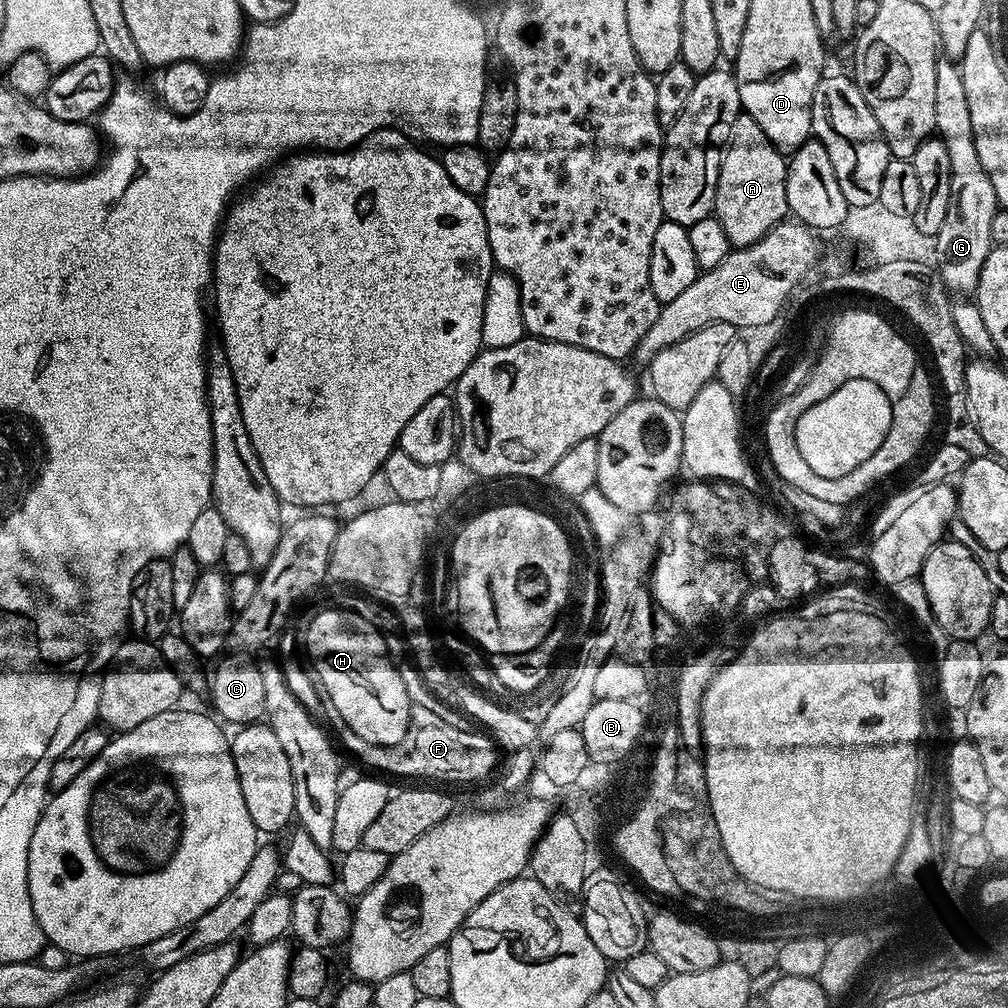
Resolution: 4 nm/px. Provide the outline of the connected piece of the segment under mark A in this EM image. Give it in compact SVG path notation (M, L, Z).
M741 111L732 127L732 138L720 160L714 205L715 218L722 222L722 230L726 230L733 249L748 248L758 242L789 215L786 202L787 173L785 153L779 152L770 138L762 134L762 126L758 126L748 112Z

